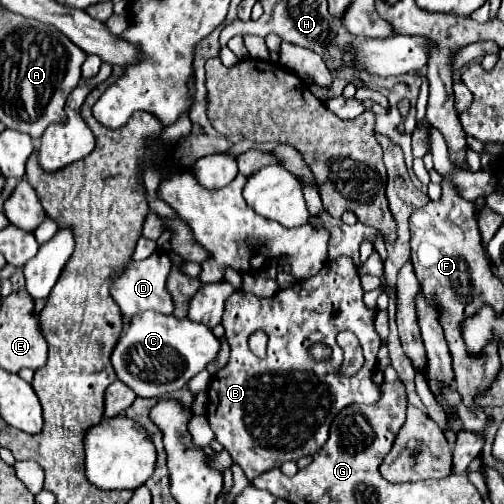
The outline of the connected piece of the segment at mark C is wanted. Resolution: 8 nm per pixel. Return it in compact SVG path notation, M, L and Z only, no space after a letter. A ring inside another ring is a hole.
M143 311L131 317L129 325L125 325L125 331L111 353L111 365L117 379L123 381L137 397L159 399L187 385L193 375L203 371L207 363L217 357L219 347L219 339L201 323L157 311ZM131 367L137 371L131 371Z

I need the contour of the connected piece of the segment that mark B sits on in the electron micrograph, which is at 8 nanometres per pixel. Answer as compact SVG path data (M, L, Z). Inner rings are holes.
M349 257L327 261L315 277L297 281L289 289L277 291L273 297L261 299L245 291L235 291L225 301L221 325L225 327L225 339L231 347L231 357L227 367L219 369L217 375L211 379L211 385L207 391L207 397L209 397L207 419L215 433L215 441L221 443L225 451L229 451L233 463L237 463L243 469L249 481L253 481L255 477L271 469L281 467L285 461L299 461L305 455L317 453L327 441L327 433L329 433L329 425L333 417L343 407L351 403L371 405L379 401L379 387L371 379L373 369L377 365L377 351L381 345L381 339L373 327L373 317L375 317L375 311L363 305L363 289L361 289L359 273ZM257 329L263 329L269 337L265 359L255 357L247 345L247 337ZM339 331L353 331L363 347L365 363L355 377L339 375L339 365L343 361L341 347L335 343L335 337ZM317 343L327 345L333 351L329 359L317 361L311 357L309 349Z

